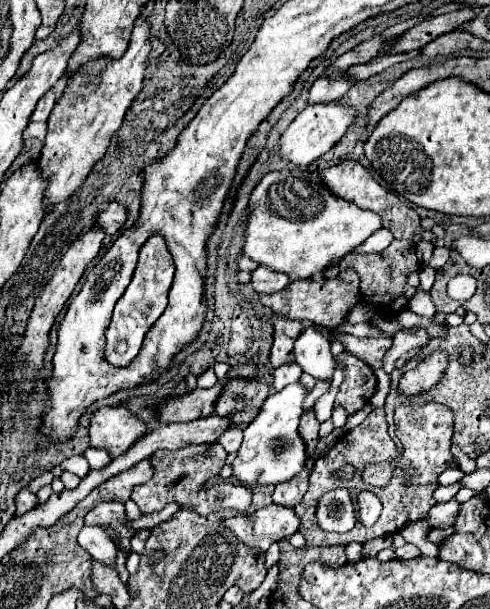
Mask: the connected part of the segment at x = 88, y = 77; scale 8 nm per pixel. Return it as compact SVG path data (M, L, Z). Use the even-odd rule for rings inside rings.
M140 17L132 31L130 45L118 61L102 57L98 61L84 65L68 81L62 97L50 113L48 133L38 161L38 169L42 171L42 177L48 181L48 187L44 191L46 211L50 211L56 203L70 199L92 171L92 165L100 157L104 157L110 139L120 129L132 99L142 89L146 59L150 53L148 33L150 23L144 17Z

